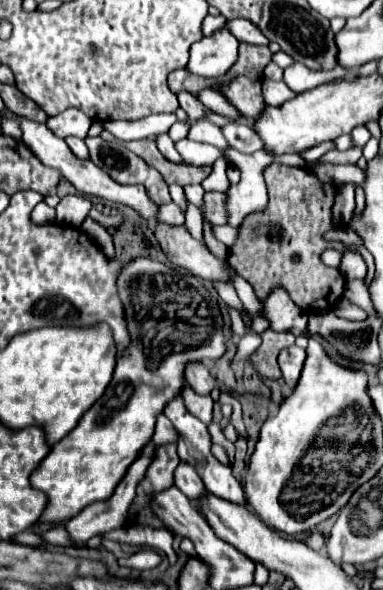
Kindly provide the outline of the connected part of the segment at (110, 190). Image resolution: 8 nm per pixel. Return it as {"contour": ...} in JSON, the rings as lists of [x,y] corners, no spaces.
{"contour":[[[19,117],[19,123],[21,123],[21,131],[23,131],[23,141],[25,145],[39,157],[39,161],[51,169],[57,169],[61,171],[61,175],[81,193],[81,195],[87,195],[87,197],[97,197],[97,199],[105,199],[105,201],[111,201],[111,203],[117,203],[117,205],[125,205],[125,207],[131,207],[133,211],[139,213],[139,217],[143,217],[147,223],[155,223],[155,215],[157,215],[157,205],[149,199],[145,187],[141,185],[121,185],[121,183],[115,183],[101,167],[97,167],[93,161],[89,159],[77,159],[73,155],[73,151],[69,149],[69,145],[65,143],[65,139],[57,137],[45,123],[33,123],[29,119],[21,119]]]}

